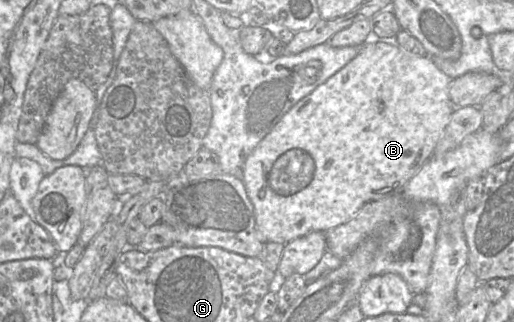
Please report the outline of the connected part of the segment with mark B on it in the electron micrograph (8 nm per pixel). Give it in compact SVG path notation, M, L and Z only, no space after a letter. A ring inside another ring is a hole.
M379 41L364 45L360 53L347 65L296 103L246 158L241 179L254 207L259 239L263 243L286 244L311 232L326 233L351 220L366 203L402 192L406 183L432 156L434 148L455 110L455 106L449 98L449 84L452 80L436 66L432 57L409 52L395 41Z

